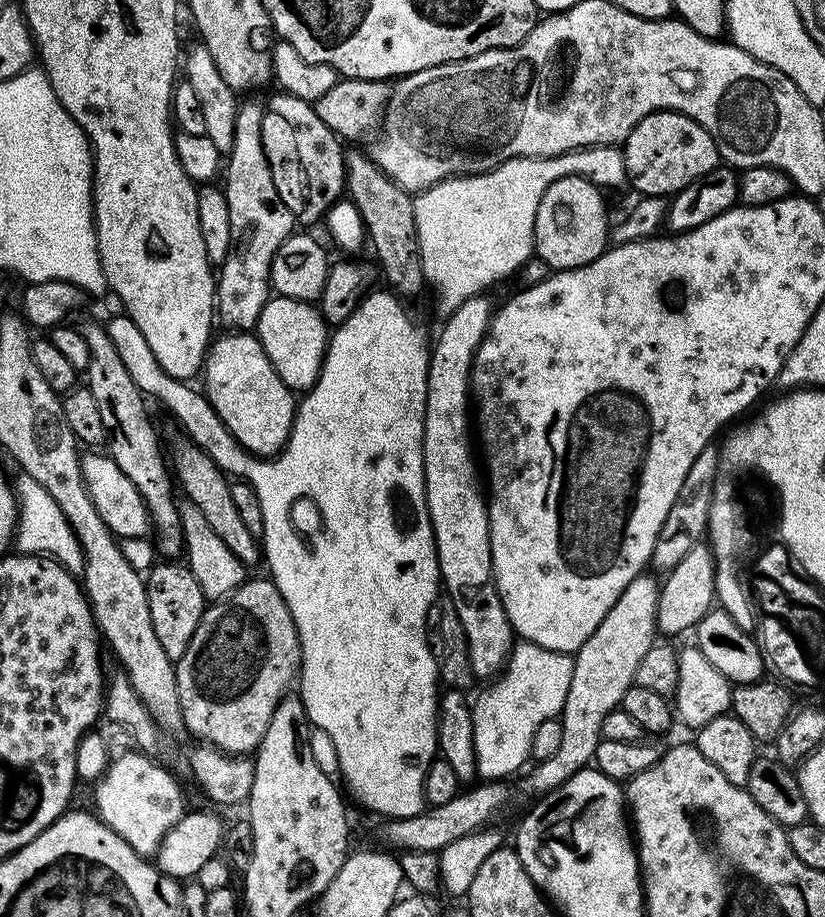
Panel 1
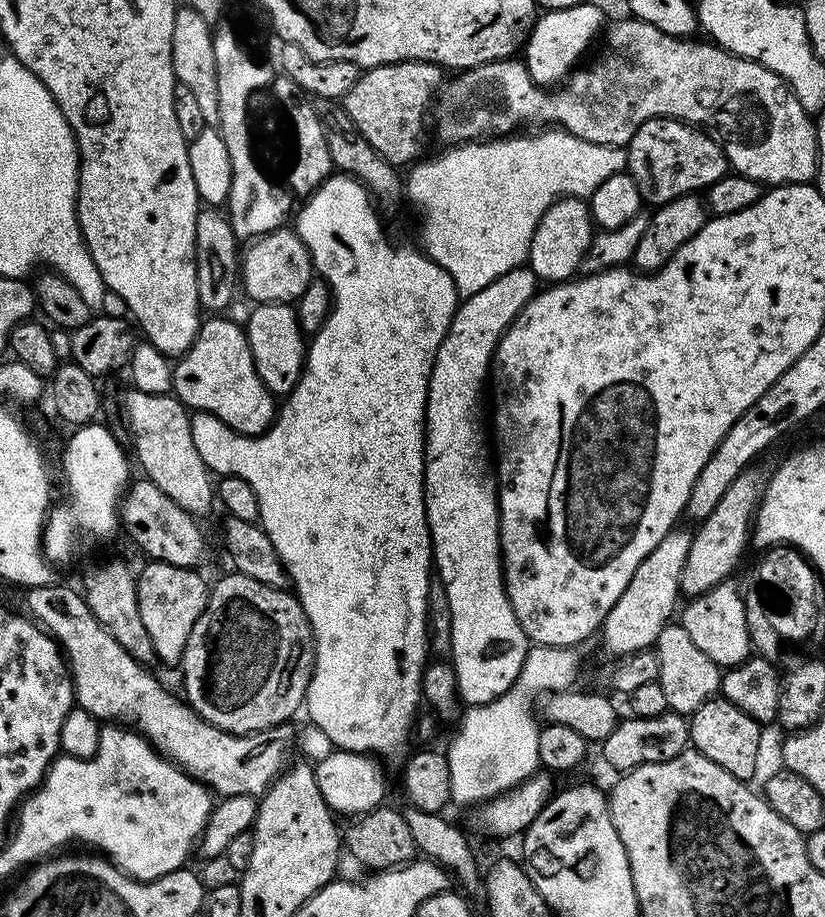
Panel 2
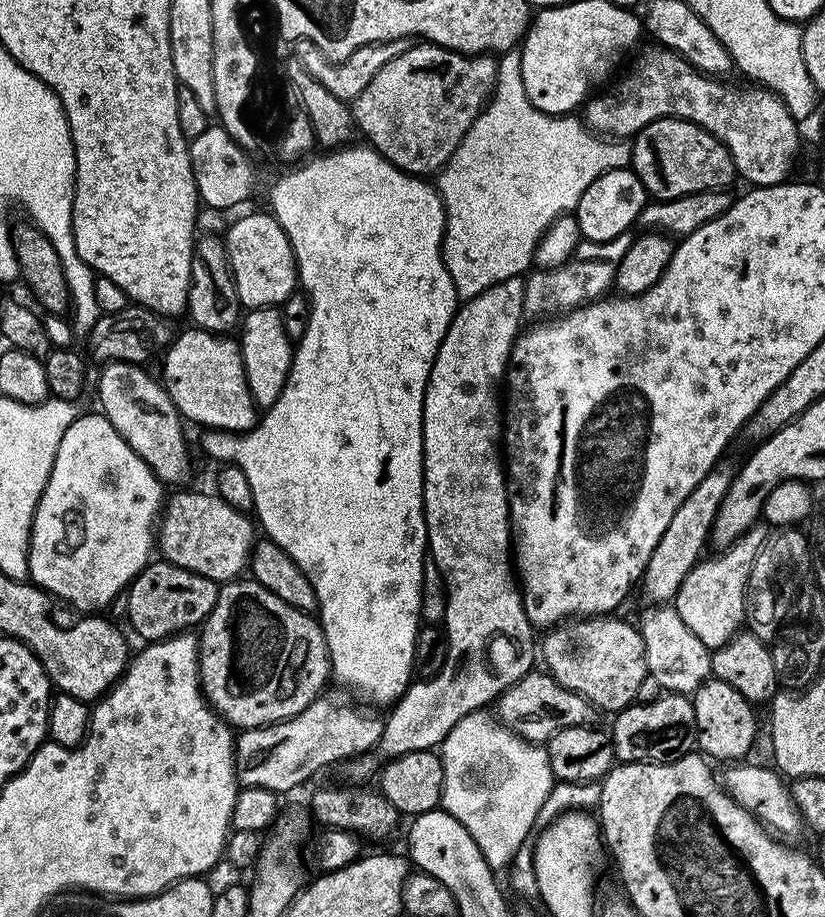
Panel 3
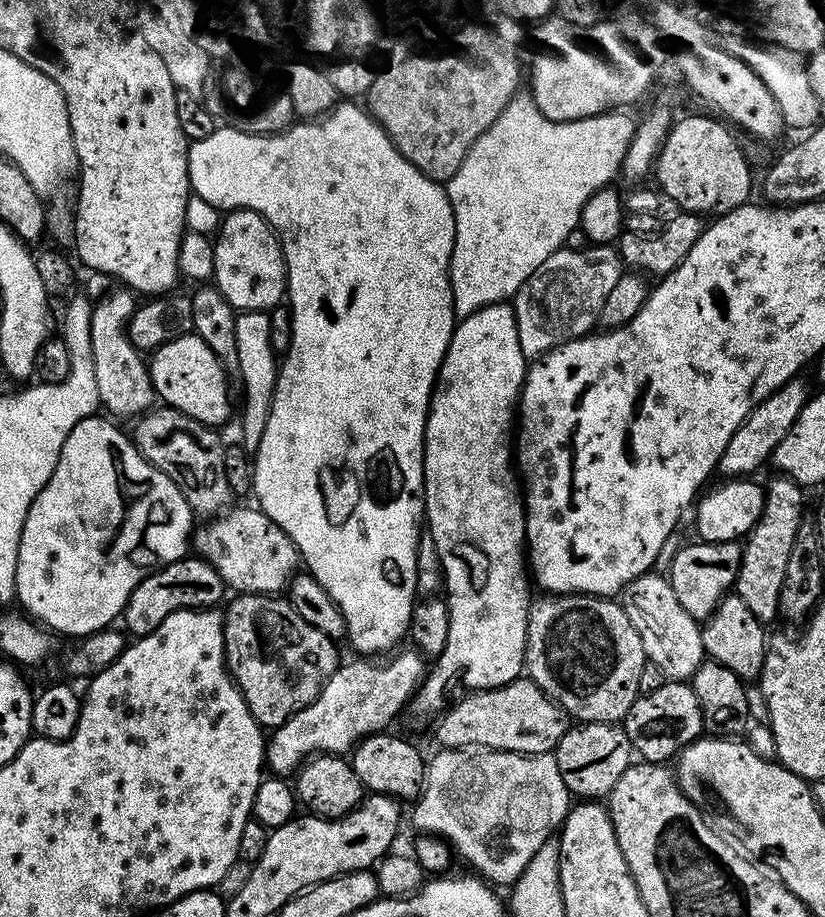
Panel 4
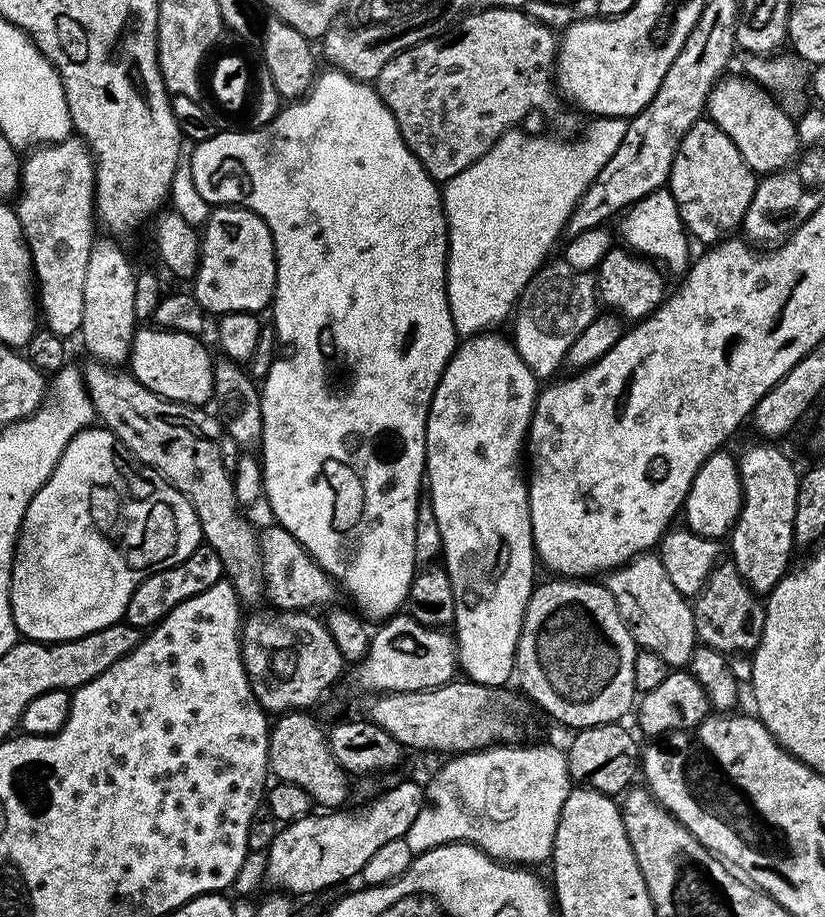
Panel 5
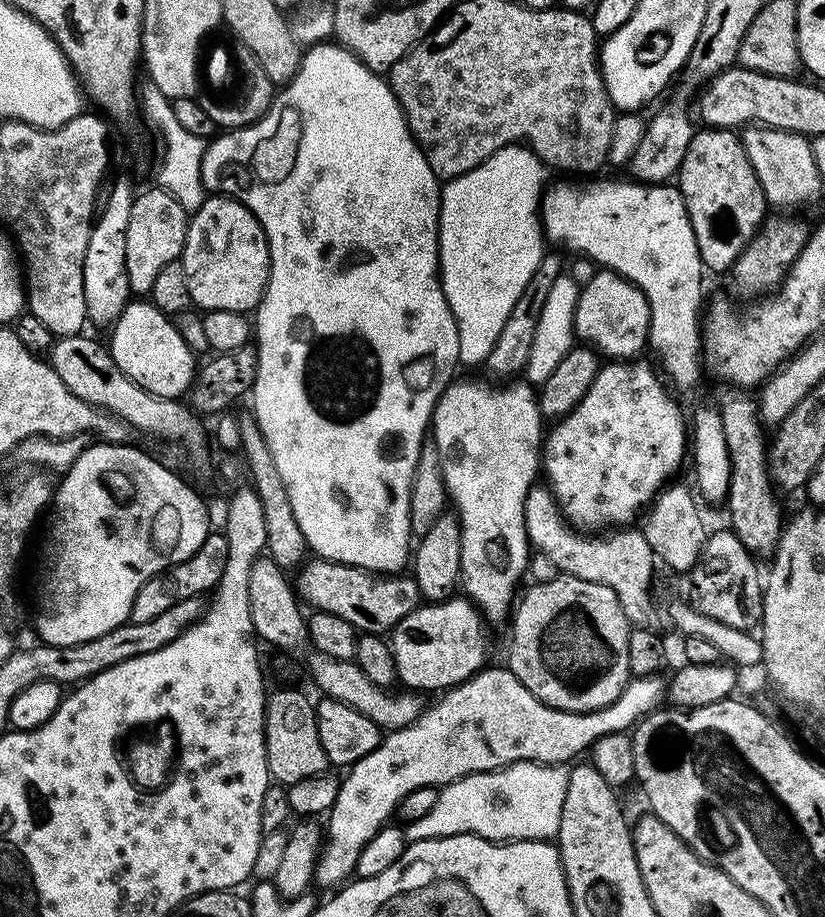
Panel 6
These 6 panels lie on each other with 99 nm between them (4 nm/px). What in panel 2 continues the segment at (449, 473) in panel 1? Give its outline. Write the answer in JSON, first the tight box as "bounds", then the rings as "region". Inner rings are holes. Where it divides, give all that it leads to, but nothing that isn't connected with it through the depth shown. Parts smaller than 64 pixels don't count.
{"bounds":[424,266,538,706],"region":[[[521,266],[506,270],[506,274],[494,278],[494,282],[482,286],[482,290],[478,290],[472,296],[463,297],[459,301],[454,318],[450,322],[450,330],[446,330],[446,338],[442,338],[442,346],[438,346],[438,354],[434,358],[434,366],[432,367],[430,382],[428,383],[428,405],[424,411],[424,509],[428,519],[428,529],[432,535],[434,568],[438,573],[439,583],[444,587],[446,598],[449,599],[450,617],[453,619],[450,663],[456,672],[457,690],[460,693],[460,699],[468,706],[497,700],[502,694],[510,691],[522,670],[522,666],[526,662],[526,654],[530,647],[528,635],[522,630],[522,626],[512,609],[512,604],[508,601],[508,591],[504,589],[504,565],[500,555],[498,481],[494,471],[494,460],[490,455],[489,441],[488,444],[484,441],[484,416],[480,413],[480,395],[486,392],[486,381],[490,376],[492,355],[496,352],[496,343],[503,338],[504,331],[511,326],[513,318],[527,309],[528,304],[532,301],[532,297],[536,295],[537,291],[538,277],[536,271],[531,266]]]}

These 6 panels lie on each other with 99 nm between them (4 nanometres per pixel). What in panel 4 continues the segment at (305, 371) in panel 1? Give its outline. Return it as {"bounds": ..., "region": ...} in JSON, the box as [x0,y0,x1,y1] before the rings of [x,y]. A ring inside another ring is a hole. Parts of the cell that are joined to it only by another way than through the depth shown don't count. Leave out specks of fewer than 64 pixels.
{"bounds":[234,312,278,457],"region":[[[240,312],[234,326],[234,339],[238,346],[239,383],[244,383],[244,452],[255,457],[266,430],[270,406],[276,389],[278,354],[271,340],[271,322],[268,312]]]}

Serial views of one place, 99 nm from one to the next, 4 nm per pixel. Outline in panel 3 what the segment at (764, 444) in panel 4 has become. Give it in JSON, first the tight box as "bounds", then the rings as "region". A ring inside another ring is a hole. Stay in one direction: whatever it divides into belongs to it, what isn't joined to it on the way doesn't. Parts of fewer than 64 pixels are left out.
{"bounds":[642,471,733,602],"region":[[[720,471],[709,472],[704,481],[684,499],[682,506],[678,506],[674,518],[670,518],[668,528],[662,534],[658,546],[653,550],[652,557],[648,559],[648,567],[644,570],[642,585],[644,584],[644,592],[650,599],[658,600],[654,602],[671,601],[688,571],[701,559],[700,551],[704,548],[704,539],[706,541],[709,539],[720,502],[732,484],[733,473]]]}

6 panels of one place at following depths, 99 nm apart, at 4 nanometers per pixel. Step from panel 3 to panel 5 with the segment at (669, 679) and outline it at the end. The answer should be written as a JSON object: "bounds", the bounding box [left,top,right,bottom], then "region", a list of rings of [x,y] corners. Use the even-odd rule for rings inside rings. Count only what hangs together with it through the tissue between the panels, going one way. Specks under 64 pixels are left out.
{"bounds":[602,554,698,670],"region":[[[641,554],[627,564],[611,569],[603,577],[602,583],[610,590],[610,594],[614,594],[614,602],[622,618],[628,623],[628,627],[632,630],[632,637],[643,651],[658,654],[672,670],[683,669],[691,662],[694,650],[698,646],[692,604],[678,591],[674,582],[670,582],[670,577],[666,575],[666,566],[662,566],[659,555]]]}

